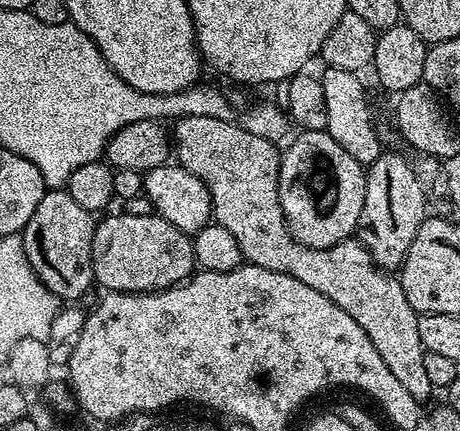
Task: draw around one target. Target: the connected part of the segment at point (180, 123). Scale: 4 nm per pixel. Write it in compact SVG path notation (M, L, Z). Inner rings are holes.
M183 117L177 120L173 127L173 158L179 167L188 169L188 173L200 177L200 181L208 185L214 210L213 222L224 225L224 229L228 229L228 233L236 237L236 245L240 245L243 260L252 267L288 273L296 277L296 281L304 281L304 285L316 289L316 293L324 293L328 301L340 305L340 309L344 309L344 313L348 313L348 317L352 317L352 321L356 321L356 325L360 325L360 329L368 333L368 341L376 345L376 353L380 353L384 365L388 365L388 370L398 378L400 385L404 385L404 389L408 389L408 393L412 393L414 399L425 401L430 394L435 394L436 389L432 381L428 381L424 366L427 351L420 341L419 314L412 309L412 305L408 305L408 297L404 297L401 282L391 272L376 266L368 249L364 249L364 245L359 243L357 238L351 237L324 249L305 247L303 243L294 240L278 200L280 151L279 148L274 148L277 147L275 140L256 137L244 130L241 122L220 117Z

